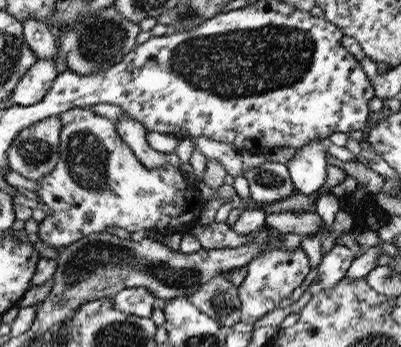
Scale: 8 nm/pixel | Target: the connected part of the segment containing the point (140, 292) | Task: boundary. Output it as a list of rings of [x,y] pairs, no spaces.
[[[127,287],[111,296],[116,311],[142,318],[152,317],[155,294],[145,287]]]

